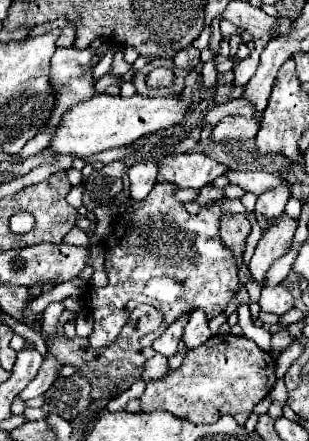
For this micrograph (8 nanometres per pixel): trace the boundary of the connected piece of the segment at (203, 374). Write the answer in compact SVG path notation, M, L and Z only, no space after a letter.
M216 334L202 346L188 348L178 370L168 370L164 378L146 382L146 390L140 396L142 412L160 408L194 424L210 424L230 414L238 424L244 424L254 406L272 390L276 382L274 368L276 360L252 340L234 334Z

